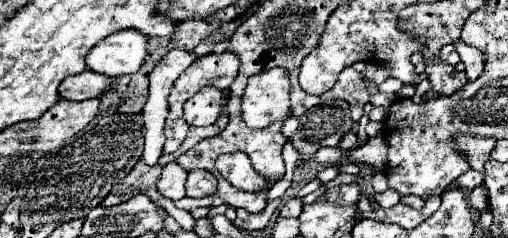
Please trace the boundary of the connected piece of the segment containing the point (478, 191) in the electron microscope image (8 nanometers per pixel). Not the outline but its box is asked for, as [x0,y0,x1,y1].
[470,185,488,213]

